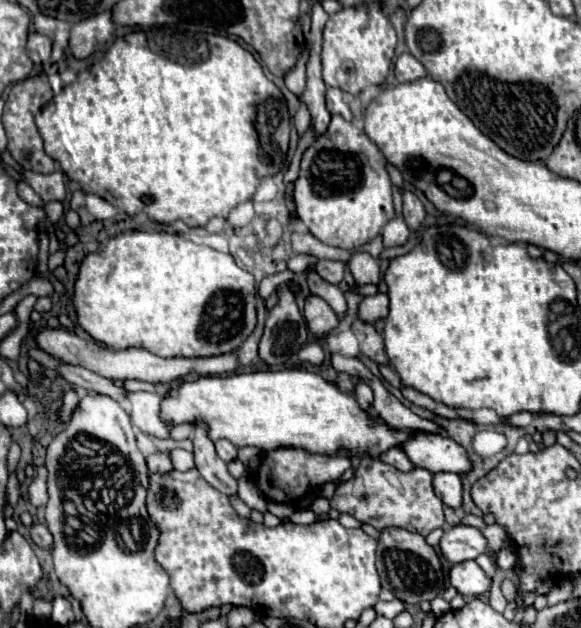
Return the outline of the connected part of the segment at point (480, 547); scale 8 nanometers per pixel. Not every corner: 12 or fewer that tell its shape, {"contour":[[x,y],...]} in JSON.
{"contour":[[446,528],[440,552],[452,564],[486,552],[478,528]]}

